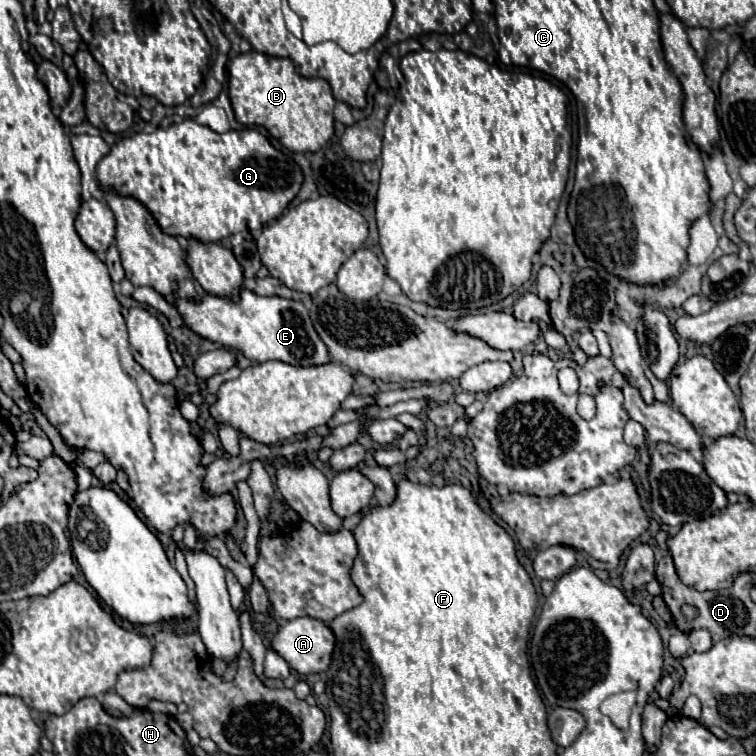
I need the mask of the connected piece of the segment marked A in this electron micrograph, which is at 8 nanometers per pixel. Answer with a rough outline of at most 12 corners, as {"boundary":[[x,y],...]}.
{"boundary":[[310,616],[286,622],[272,638],[298,674],[332,662],[334,632]]}

